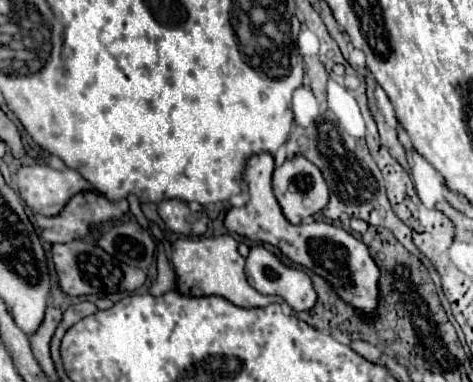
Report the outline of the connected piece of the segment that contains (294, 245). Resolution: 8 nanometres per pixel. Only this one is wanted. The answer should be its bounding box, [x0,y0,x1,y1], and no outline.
[224,153,380,315]

